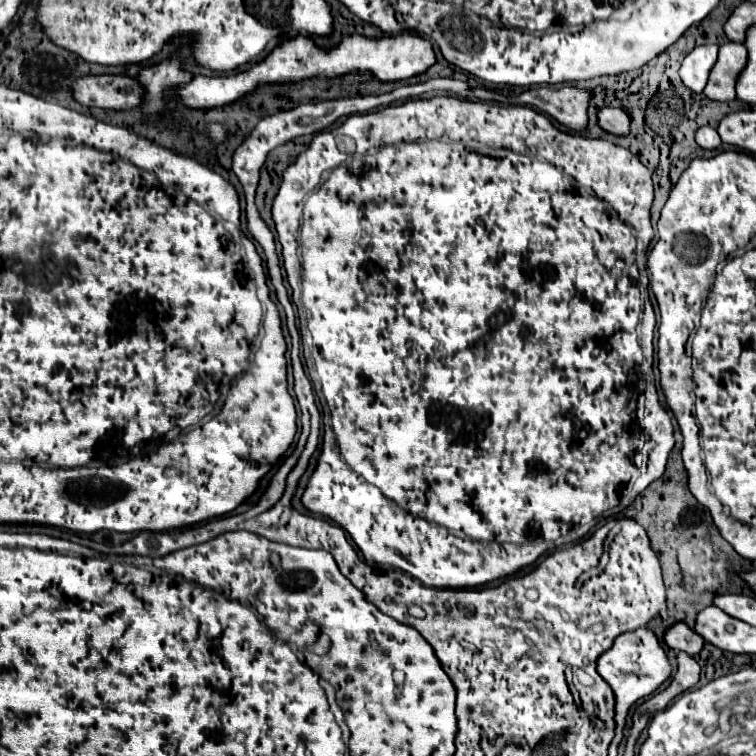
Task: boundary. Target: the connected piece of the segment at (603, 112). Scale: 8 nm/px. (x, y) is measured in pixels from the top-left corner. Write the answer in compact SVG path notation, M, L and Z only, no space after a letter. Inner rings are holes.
M601 108L599 114L599 126L615 136L627 136L629 134L629 126L631 126L631 118L627 112L623 112L621 108Z

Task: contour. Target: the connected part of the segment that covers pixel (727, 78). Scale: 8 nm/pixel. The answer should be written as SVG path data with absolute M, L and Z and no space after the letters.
M725 42L719 48L719 58L709 74L709 82L703 94L709 100L729 102L735 98L735 80L747 62L747 50L743 44Z

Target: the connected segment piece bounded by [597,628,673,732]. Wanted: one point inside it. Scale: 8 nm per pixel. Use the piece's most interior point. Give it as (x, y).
(636, 665)

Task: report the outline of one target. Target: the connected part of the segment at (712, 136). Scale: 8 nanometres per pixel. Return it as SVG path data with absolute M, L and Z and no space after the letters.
M711 126L699 128L697 134L695 134L695 140L697 140L697 144L699 144L701 148L705 148L705 150L715 150L715 148L721 146L721 138L719 138L717 130L711 128Z

